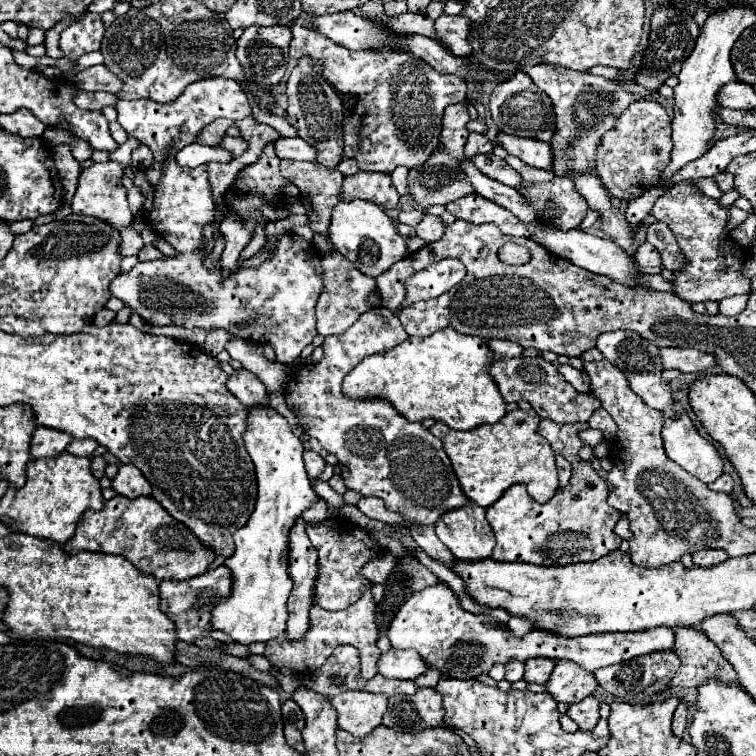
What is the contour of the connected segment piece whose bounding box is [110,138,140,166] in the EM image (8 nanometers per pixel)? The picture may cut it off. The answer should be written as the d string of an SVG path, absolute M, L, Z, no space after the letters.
M128 138L124 144L120 144L120 146L110 154L110 158L116 160L116 162L120 162L120 164L124 164L124 166L128 166L128 164L130 164L130 152L132 152L136 146L140 146L140 142L134 140L134 138Z

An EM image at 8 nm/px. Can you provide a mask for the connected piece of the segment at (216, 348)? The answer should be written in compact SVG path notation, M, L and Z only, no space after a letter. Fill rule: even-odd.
M212 328L212 330L208 332L206 342L202 344L202 350L208 352L208 354L212 354L212 356L216 356L218 352L222 352L224 344L230 342L230 340L232 340L232 336L230 336L228 332L222 332L220 328Z

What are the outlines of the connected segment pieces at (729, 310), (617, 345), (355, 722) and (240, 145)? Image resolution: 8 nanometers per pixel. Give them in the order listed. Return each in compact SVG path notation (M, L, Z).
M732 296L732 298L726 298L726 300L720 300L720 314L738 316L744 310L746 300L748 300L748 296Z
M618 330L618 332L606 332L598 338L596 348L604 354L604 358L614 364L620 372L624 372L624 376L630 382L630 388L654 410L660 410L674 404L672 398L672 390L668 386L668 382L662 380L662 364L658 360L658 348L654 344L650 344L648 340L644 340L638 334L626 332L626 330Z
M348 690L328 698L338 712L338 726L352 736L366 736L372 728L382 724L388 696L370 694L362 690Z
M222 136L222 140L218 142L218 148L224 148L224 150L228 150L234 158L236 156L240 156L246 148L248 148L248 144L240 138L240 136Z

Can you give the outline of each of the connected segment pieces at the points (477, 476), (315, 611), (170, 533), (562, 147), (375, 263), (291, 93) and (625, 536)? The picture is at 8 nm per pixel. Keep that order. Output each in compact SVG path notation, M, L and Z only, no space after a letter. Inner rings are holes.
M516 408L496 424L482 424L468 432L452 430L442 422L436 422L430 432L442 440L464 494L478 506L486 508L494 504L506 488L518 482L526 484L528 494L536 502L544 504L558 490L558 474L554 452L548 440L538 436L538 424L540 416L536 412L524 412Z
M366 582L362 598L354 606L348 606L346 610L338 610L338 612L330 612L324 608L318 608L318 604L312 604L308 632L298 640L290 640L284 632L282 636L278 636L266 644L264 656L276 668L288 668L288 670L294 670L300 674L314 674L328 660L328 656L334 652L336 646L350 644L350 646L358 648L358 652L360 652L360 676L364 680L370 680L376 674L374 664L380 656L380 650L376 646L376 640L378 640L378 626L376 626L376 616L374 616L376 602L374 602L374 596L370 590L372 590L372 586L370 586L370 582Z
M118 494L106 502L104 510L100 512L86 510L76 528L76 534L62 548L70 554L76 554L82 550L120 554L128 558L138 570L146 574L154 574L160 582L188 580L188 578L200 576L208 570L208 566L216 558L214 550L202 546L202 542L186 528L186 524L174 520L152 496L130 500ZM156 532L166 532L166 540L164 542L158 540Z
M536 64L536 66L526 66L522 68L532 82L550 96L554 114L556 114L556 132L554 140L550 140L552 148L552 172L556 176L570 176L570 172L582 172L582 168L590 168L590 172L596 172L594 168L594 156L598 152L598 140L602 138L604 132L614 128L618 116L636 100L632 92L624 88L622 82L608 80L604 76L594 76L588 72L576 72L576 70L566 70L562 66L548 66L548 64Z
M340 200L332 208L332 220L328 228L328 238L334 244L334 248L354 264L362 274L366 276L380 276L386 272L392 264L402 260L408 250L406 250L406 240L398 234L394 220L378 208L378 204L368 202L368 200Z
M302 56L298 60L298 64L294 66L286 84L288 84L288 88L286 88L286 94L288 94L286 112L290 116L288 122L300 130L300 138L314 144L314 148L318 150L316 160L320 164L324 164L328 168L336 168L338 162L342 160L342 148L344 148L344 140L342 140L344 108L342 108L342 100L340 100L338 92L322 76L322 72L316 72L316 64L308 56Z
M623 514L622 518L618 521L614 528L614 532L623 540L631 540L633 534L630 531L629 520L626 514Z

